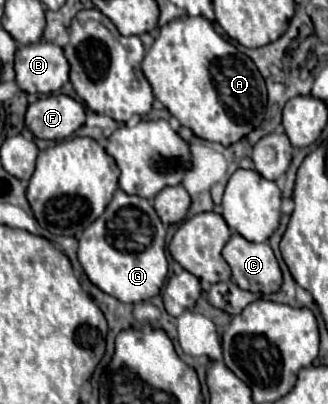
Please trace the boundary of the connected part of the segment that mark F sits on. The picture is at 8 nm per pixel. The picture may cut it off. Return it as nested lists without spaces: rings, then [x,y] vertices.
[[[48,95],[28,105],[26,127],[38,139],[66,139],[86,121],[84,105],[68,95]]]

